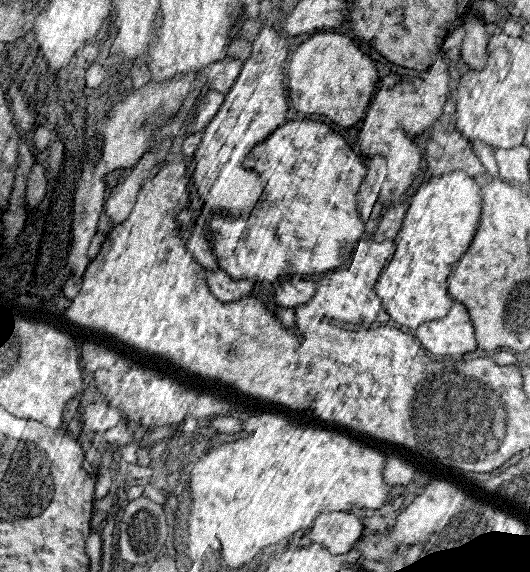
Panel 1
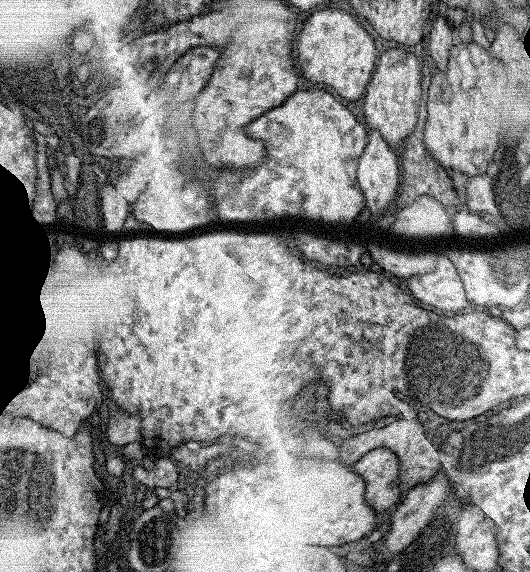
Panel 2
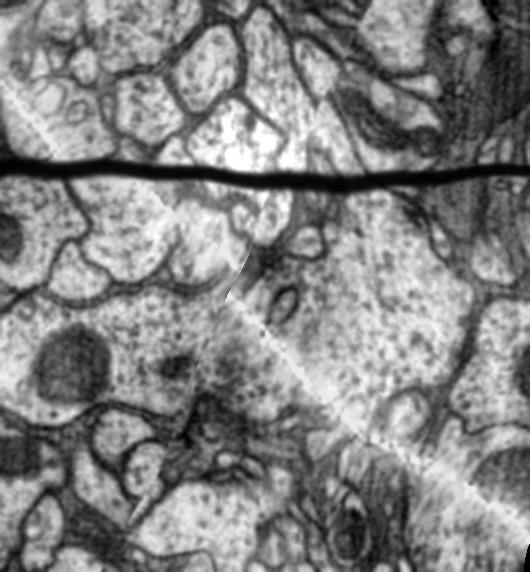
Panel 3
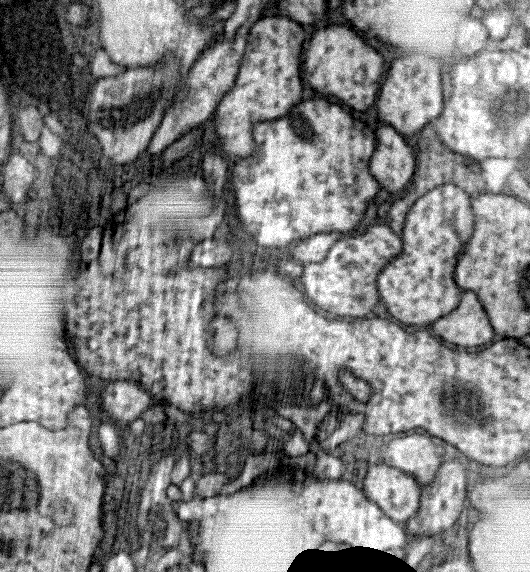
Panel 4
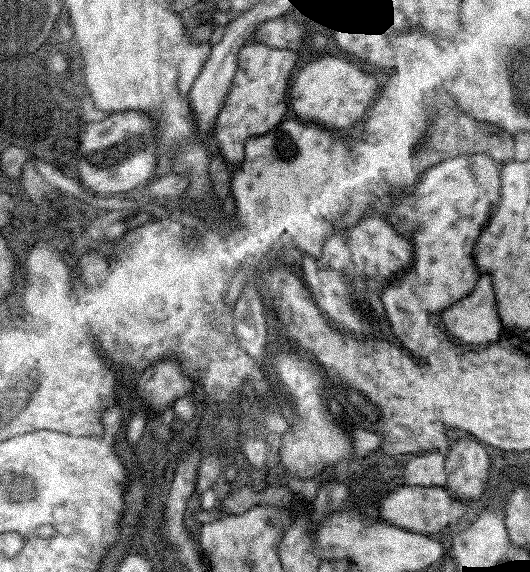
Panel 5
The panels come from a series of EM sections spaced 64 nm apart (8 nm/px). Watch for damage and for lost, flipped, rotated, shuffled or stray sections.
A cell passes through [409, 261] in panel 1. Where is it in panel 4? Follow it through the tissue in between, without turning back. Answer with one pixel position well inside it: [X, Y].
[418, 288]

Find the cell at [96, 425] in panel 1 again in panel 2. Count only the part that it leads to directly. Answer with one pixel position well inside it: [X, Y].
[123, 428]

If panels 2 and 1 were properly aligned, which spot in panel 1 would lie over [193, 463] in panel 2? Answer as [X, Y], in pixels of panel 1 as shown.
[189, 441]

